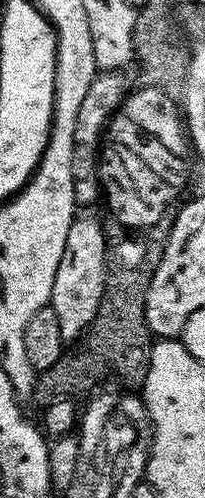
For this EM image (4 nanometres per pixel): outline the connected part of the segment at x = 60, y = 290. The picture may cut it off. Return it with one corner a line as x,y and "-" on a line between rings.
92,210
79,213
69,227
64,254
56,268
49,305
53,308
61,338
65,343
78,340
93,322
100,304
106,276
108,244
101,222

